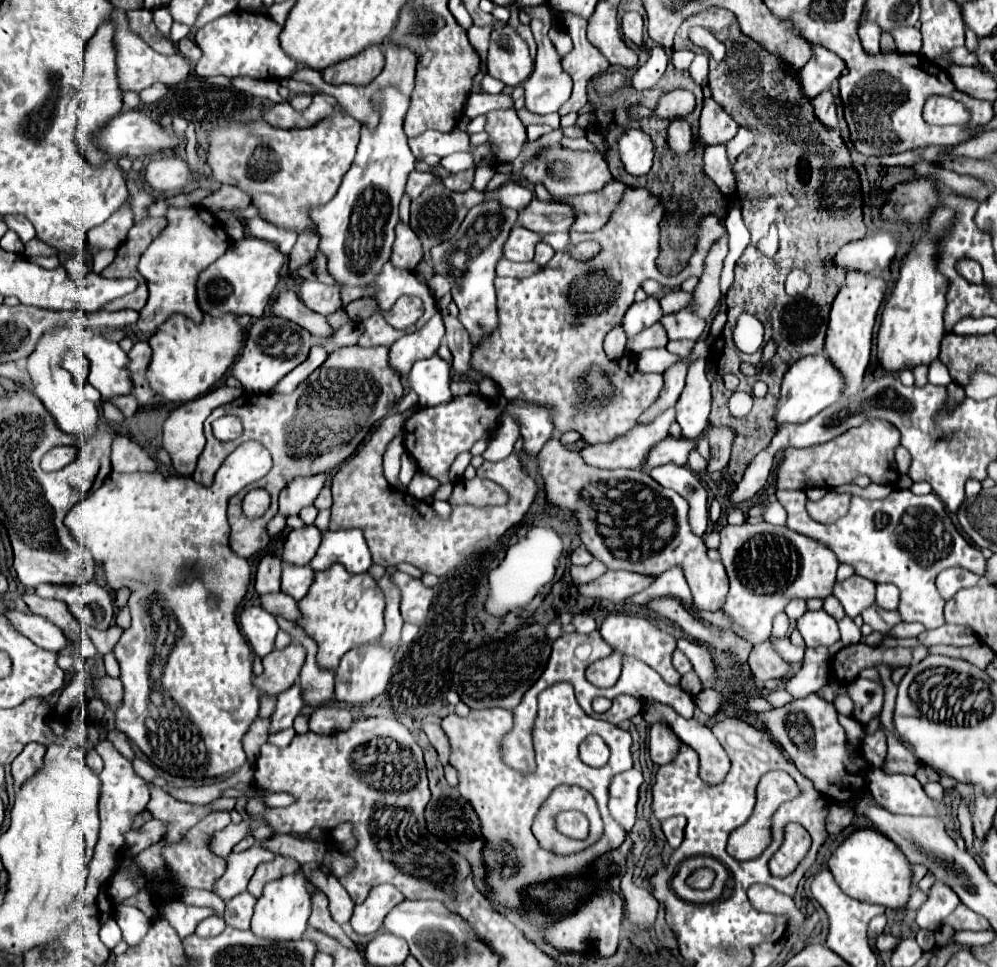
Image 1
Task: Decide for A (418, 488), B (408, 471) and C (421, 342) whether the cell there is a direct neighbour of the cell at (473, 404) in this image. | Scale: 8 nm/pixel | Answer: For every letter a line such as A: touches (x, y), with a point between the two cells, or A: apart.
A: touches (430, 476)
B: touches (413, 460)
C: apart

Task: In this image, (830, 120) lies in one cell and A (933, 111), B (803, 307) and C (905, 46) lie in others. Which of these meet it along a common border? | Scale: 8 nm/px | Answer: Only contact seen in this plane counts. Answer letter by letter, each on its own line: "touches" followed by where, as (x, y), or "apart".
A: apart
B: touches (818, 119)
C: apart

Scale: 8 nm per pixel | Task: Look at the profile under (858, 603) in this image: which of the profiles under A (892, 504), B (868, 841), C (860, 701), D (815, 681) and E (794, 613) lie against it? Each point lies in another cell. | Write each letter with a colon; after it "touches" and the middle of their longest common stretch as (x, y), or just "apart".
A: touches (866, 578)
B: apart
C: apart
D: apart
E: apart

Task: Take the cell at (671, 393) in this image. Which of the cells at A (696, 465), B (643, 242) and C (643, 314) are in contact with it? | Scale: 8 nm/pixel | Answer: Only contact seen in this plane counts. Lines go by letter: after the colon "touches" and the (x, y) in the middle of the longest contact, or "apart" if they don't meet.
A: apart
B: touches (656, 399)
C: apart

